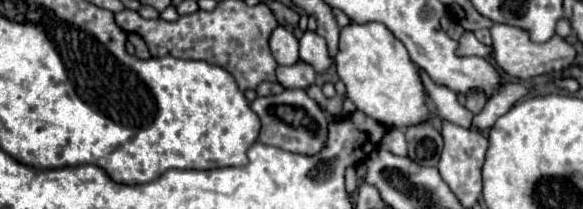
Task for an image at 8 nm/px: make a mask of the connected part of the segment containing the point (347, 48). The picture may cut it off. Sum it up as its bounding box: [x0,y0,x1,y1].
[335,22,429,128]

